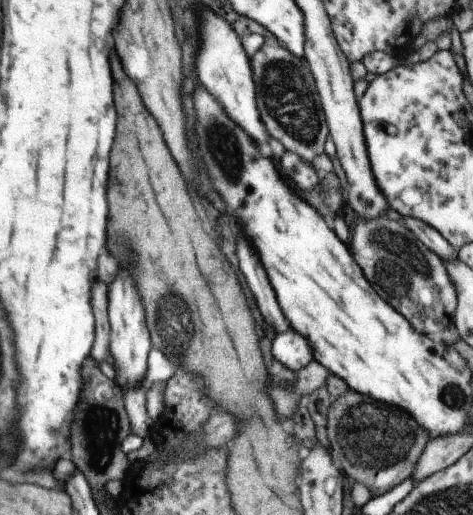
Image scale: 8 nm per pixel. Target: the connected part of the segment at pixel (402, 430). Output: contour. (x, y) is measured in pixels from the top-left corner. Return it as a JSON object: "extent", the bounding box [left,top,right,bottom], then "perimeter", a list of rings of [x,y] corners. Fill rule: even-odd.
{"extent":[326,388,429,496],"perimeter":[[[350,388],[342,396],[332,398],[326,418],[328,442],[332,442],[332,458],[336,458],[335,462],[346,477],[354,478],[356,483],[364,483],[374,496],[384,494],[412,477],[416,463],[429,441],[428,432],[418,426],[408,412],[402,412],[402,408],[392,404],[388,406],[386,402],[376,402]]]}

